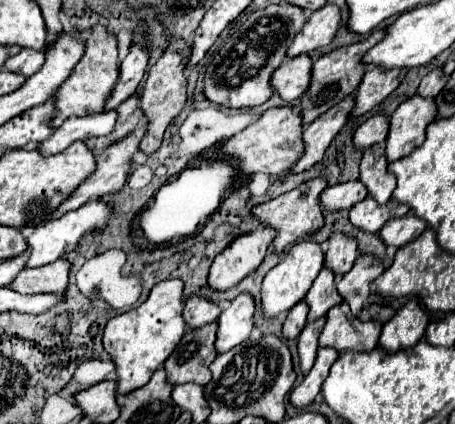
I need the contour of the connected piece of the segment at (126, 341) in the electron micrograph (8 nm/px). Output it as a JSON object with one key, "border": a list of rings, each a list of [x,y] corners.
{"border":[[[177,278],[163,280],[153,286],[149,298],[139,308],[111,318],[105,326],[103,348],[107,354],[111,354],[117,366],[117,392],[127,394],[147,384],[153,372],[169,358],[169,352],[173,352],[173,348],[179,344],[183,332],[183,282]]]}

